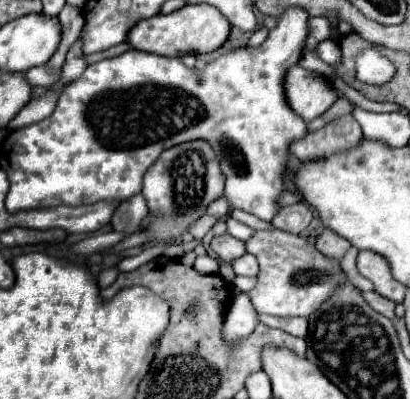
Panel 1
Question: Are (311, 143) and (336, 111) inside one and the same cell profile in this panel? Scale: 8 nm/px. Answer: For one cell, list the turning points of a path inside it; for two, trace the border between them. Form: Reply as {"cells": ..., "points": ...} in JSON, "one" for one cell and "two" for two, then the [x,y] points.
{"cells":"two","points":[[308,130],[316,131],[317,129],[326,127],[331,121],[334,121],[335,119],[340,119],[341,117],[352,114]]}

